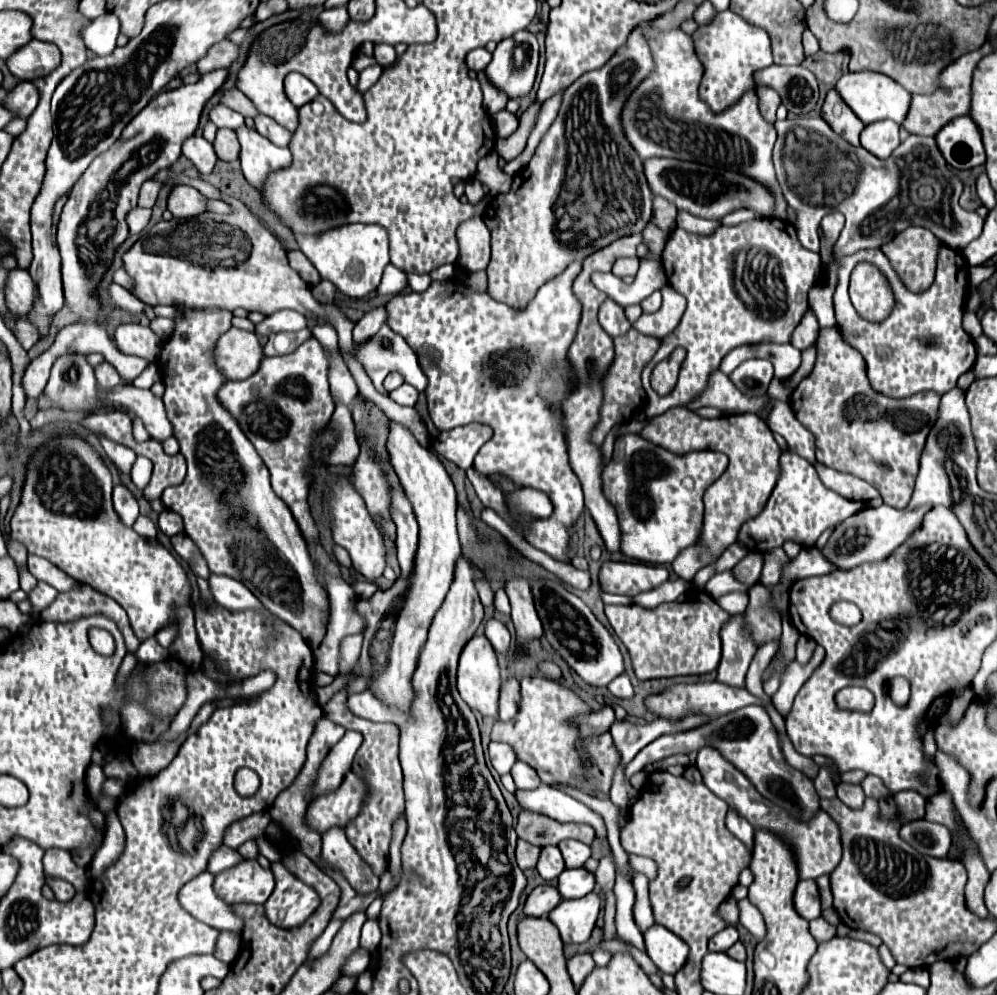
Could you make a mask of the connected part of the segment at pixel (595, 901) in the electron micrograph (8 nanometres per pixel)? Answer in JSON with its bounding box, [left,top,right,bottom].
[548,892,602,944]

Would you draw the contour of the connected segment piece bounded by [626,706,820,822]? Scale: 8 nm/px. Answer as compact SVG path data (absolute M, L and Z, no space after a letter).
M746 706L742 710L734 710L730 714L712 718L704 726L688 730L688 732L664 734L664 736L656 738L648 746L644 746L636 754L636 758L626 766L626 776L630 778L636 772L640 772L646 764L658 762L666 756L672 756L672 754L678 754L678 752L684 752L684 754L698 752L702 746L718 748L728 762L732 762L738 770L742 770L746 774L746 778L754 784L754 788L766 800L774 802L776 806L782 806L782 810L786 810L794 820L808 822L820 810L820 798L814 790L812 780L806 778L806 774L802 774L800 770L794 770L784 760L782 750L780 750L778 732L776 732L768 712L764 708L758 708L758 706Z

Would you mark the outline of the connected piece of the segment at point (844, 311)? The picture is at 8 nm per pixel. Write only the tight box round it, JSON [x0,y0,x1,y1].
[834,246,976,398]

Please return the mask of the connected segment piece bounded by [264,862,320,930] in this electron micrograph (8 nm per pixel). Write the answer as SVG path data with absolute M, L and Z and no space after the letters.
M280 862L272 864L272 874L276 878L276 888L264 902L266 918L284 930L304 924L306 918L310 918L320 906L320 896L314 888L306 886L282 868Z

